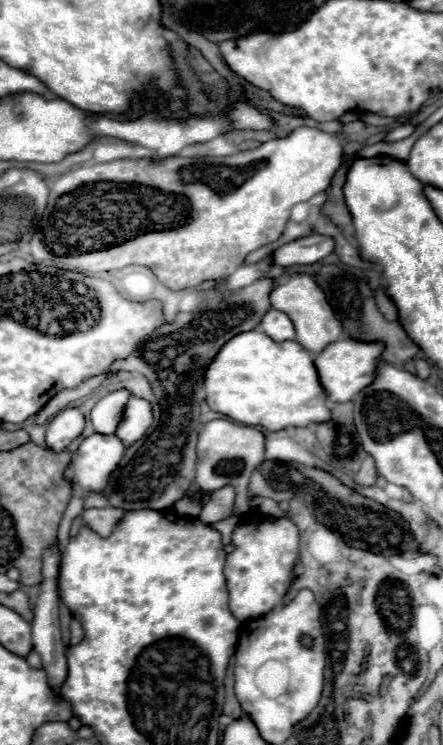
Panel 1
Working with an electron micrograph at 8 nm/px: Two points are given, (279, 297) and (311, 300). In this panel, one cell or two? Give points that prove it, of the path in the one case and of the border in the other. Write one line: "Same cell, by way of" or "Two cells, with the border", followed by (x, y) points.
Same cell, by way of (287, 305)

